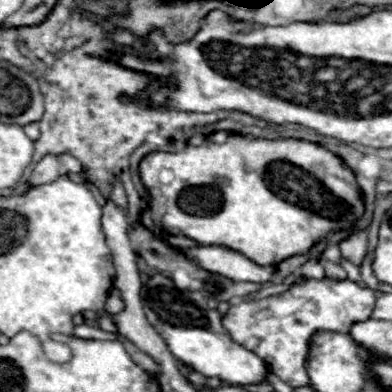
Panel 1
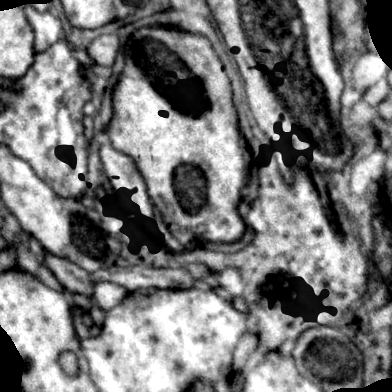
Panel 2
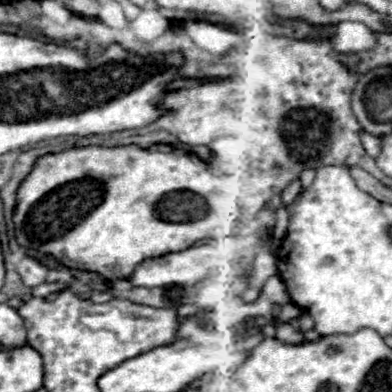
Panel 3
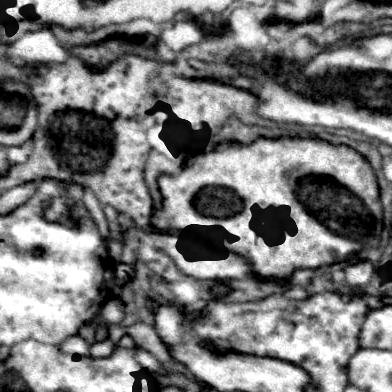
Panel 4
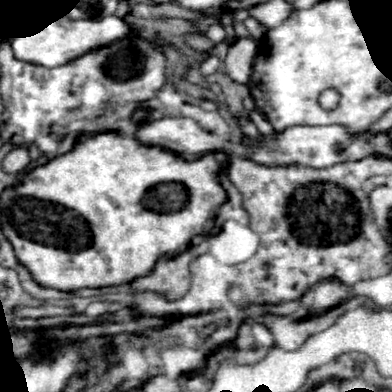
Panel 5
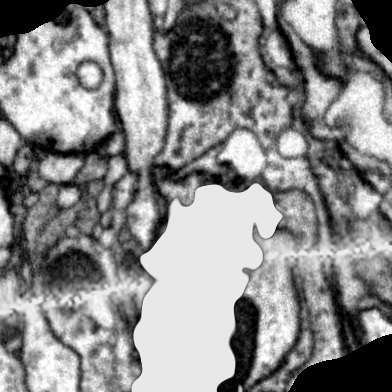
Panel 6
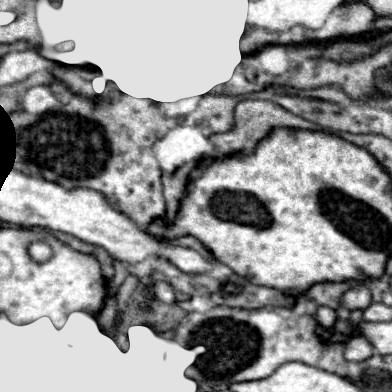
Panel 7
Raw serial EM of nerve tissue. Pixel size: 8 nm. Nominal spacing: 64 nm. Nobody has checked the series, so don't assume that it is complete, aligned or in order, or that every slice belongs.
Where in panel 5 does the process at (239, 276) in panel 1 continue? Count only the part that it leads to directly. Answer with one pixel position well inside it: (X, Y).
(182, 135)

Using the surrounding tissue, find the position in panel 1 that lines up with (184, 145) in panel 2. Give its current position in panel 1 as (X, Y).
(247, 198)

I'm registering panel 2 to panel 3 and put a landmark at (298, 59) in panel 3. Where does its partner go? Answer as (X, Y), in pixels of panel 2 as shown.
(345, 270)

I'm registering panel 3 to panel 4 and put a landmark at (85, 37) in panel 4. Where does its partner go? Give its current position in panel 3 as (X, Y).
(307, 31)

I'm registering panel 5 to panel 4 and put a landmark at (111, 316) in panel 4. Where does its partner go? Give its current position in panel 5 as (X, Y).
(241, 57)

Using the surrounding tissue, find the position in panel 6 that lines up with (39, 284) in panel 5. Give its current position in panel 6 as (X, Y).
(294, 342)

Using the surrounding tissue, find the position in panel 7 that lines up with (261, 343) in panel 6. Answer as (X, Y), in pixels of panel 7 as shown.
(357, 188)

